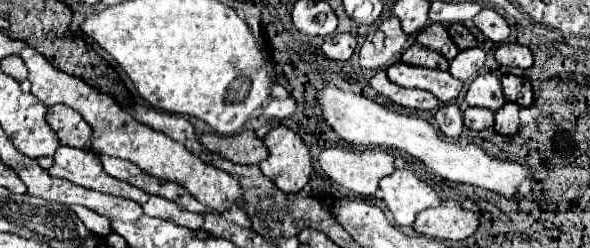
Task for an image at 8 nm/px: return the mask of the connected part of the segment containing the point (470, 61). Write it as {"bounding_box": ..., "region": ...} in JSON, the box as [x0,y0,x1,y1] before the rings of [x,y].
{"bounding_box":[450,47,486,81],"region":[[[472,47],[472,49],[464,49],[460,51],[452,61],[450,61],[450,75],[460,79],[460,81],[468,81],[472,79],[484,65],[486,53],[480,47]]]}

